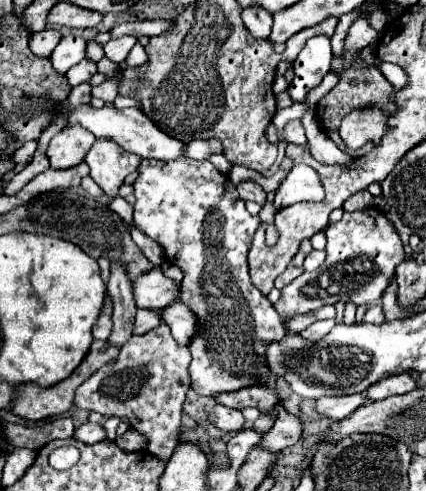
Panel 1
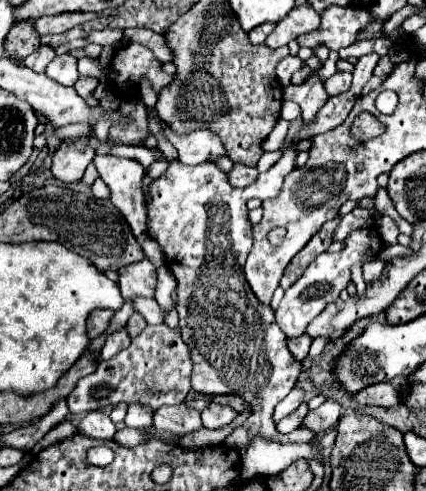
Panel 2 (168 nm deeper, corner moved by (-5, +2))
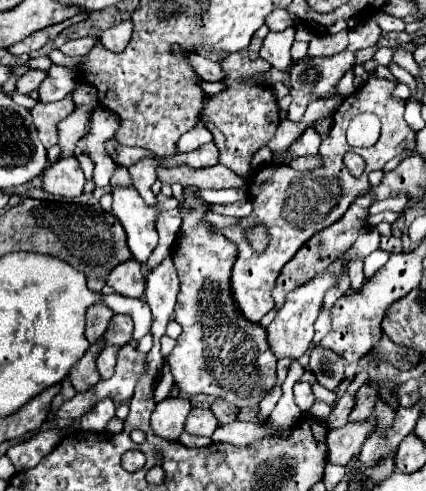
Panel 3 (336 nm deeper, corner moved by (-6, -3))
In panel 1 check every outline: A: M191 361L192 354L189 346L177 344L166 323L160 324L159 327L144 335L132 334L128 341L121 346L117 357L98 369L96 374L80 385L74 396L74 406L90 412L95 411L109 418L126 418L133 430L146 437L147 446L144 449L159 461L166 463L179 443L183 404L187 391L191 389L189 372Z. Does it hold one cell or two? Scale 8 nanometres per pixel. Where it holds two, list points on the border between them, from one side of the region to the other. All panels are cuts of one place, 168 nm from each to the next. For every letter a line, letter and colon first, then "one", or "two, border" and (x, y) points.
A: one

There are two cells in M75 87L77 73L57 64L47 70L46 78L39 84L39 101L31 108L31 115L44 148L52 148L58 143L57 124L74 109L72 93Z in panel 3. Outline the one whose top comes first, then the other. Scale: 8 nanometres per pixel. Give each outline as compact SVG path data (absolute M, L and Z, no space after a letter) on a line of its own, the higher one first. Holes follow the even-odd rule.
M53 64L46 78L37 88L39 103L54 103L63 100L77 87L77 73L66 66Z
M72 93L54 103L37 103L31 108L34 125L44 148L52 148L58 143L57 124L68 117L74 109Z

